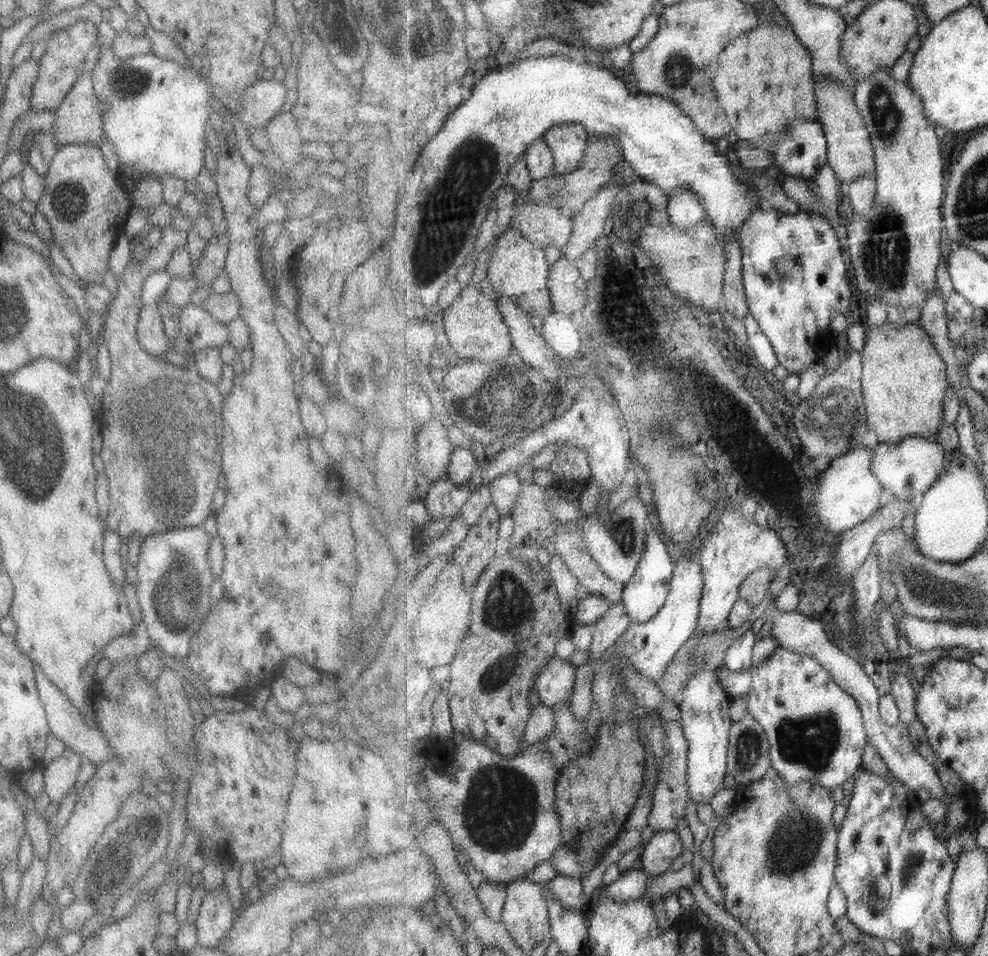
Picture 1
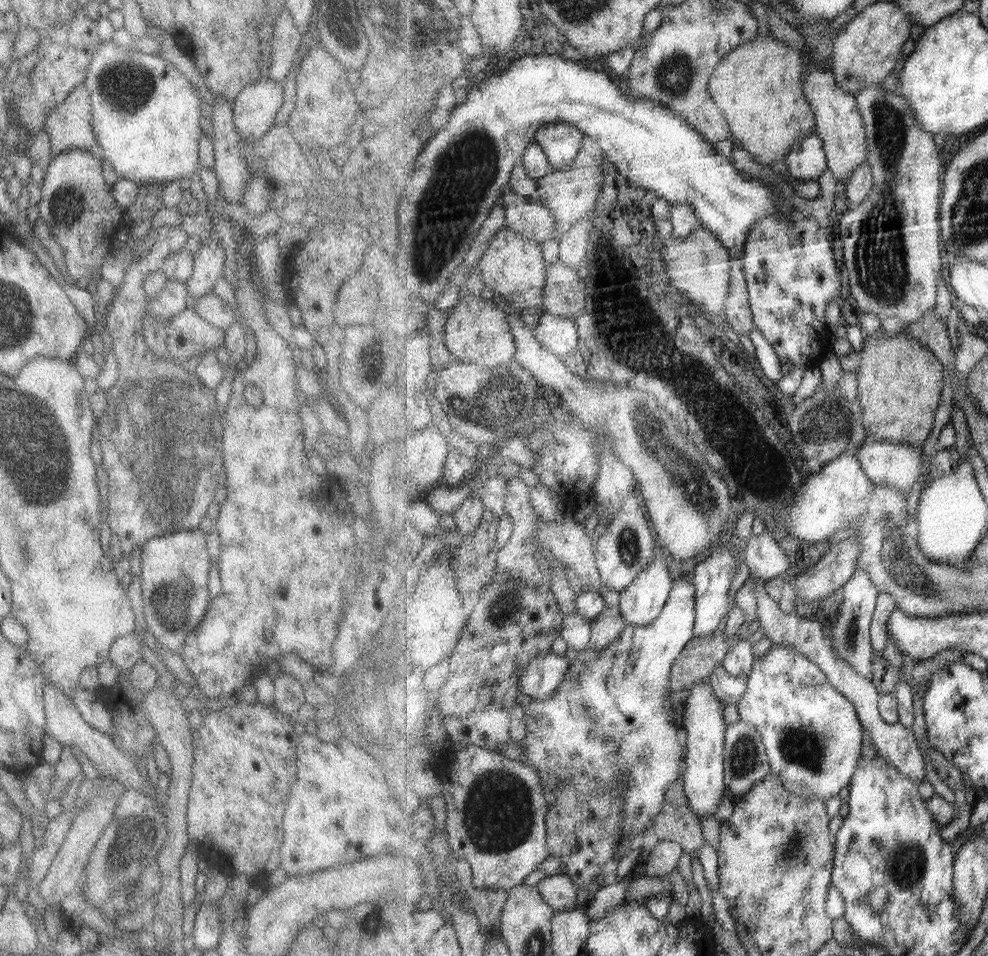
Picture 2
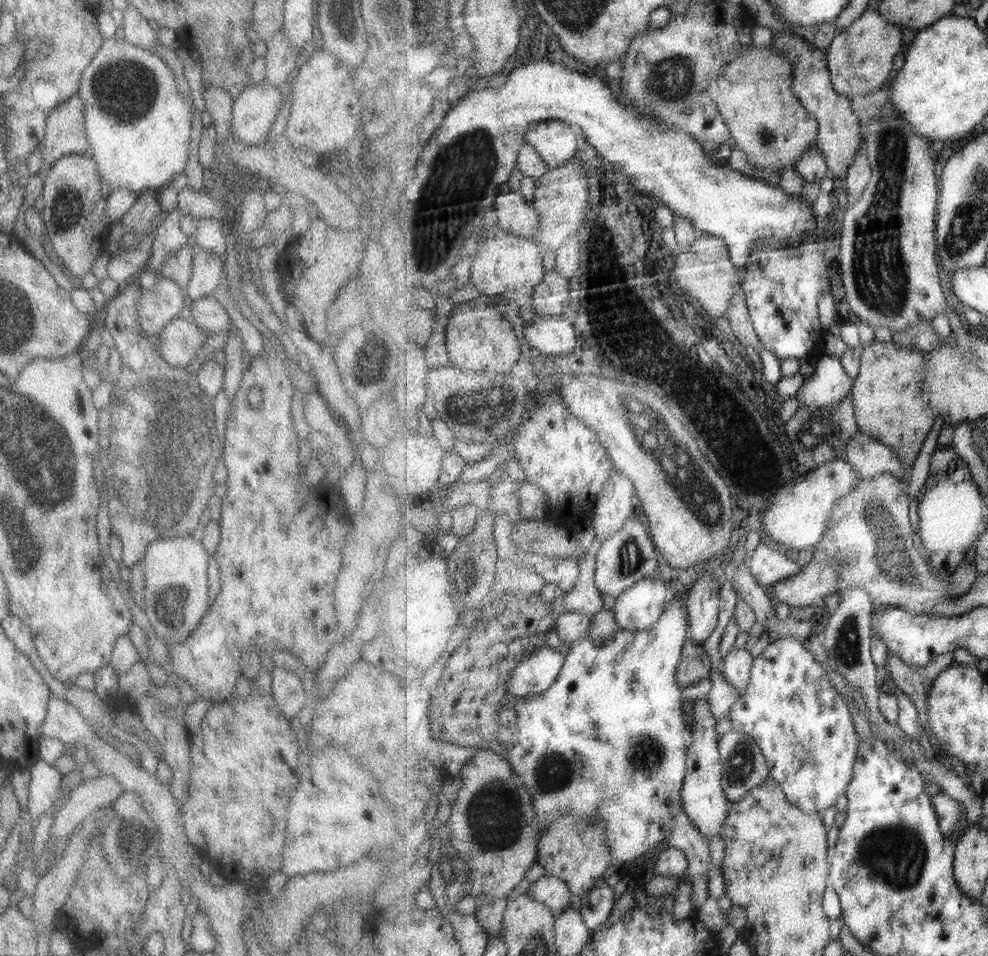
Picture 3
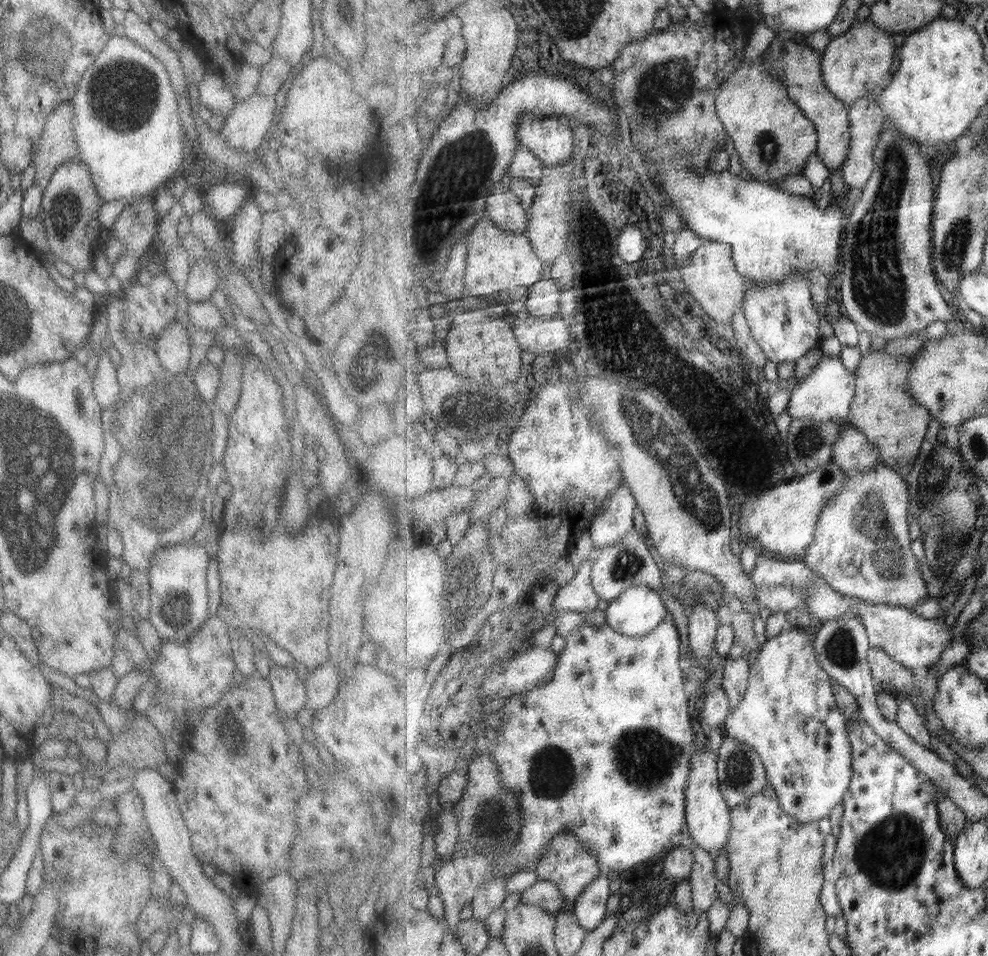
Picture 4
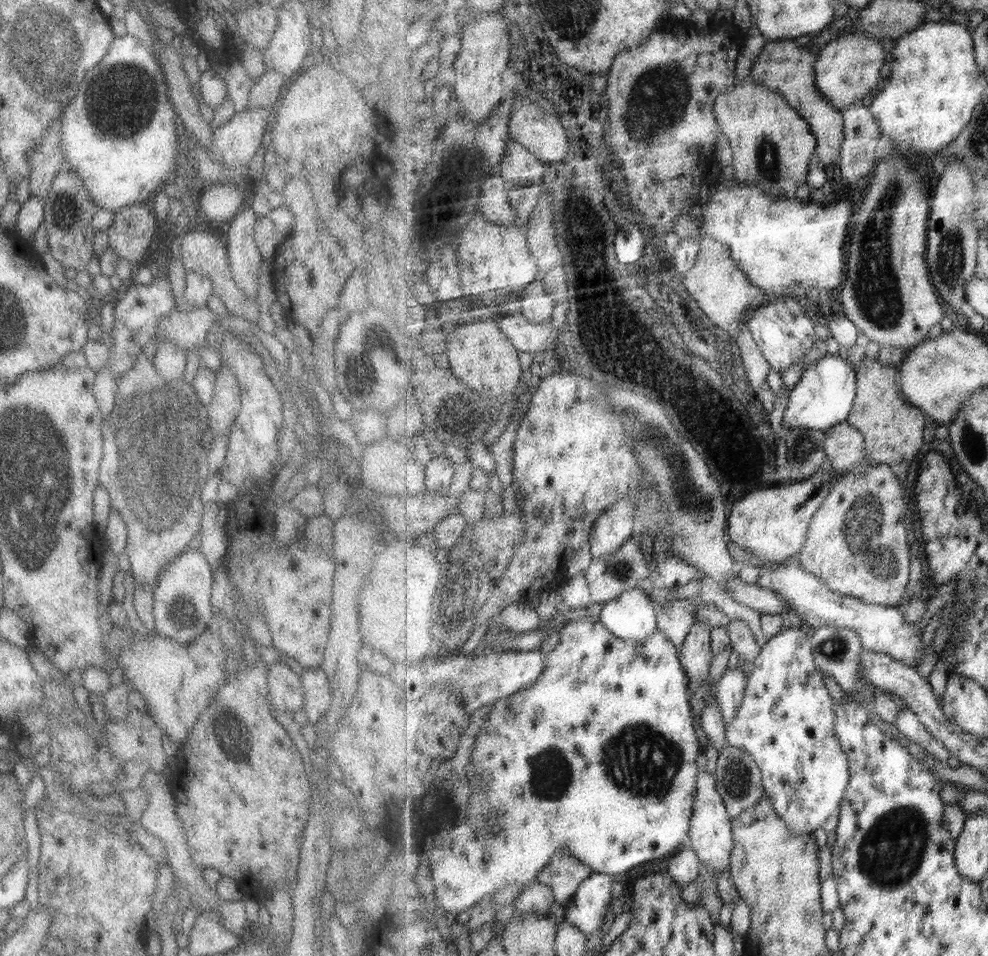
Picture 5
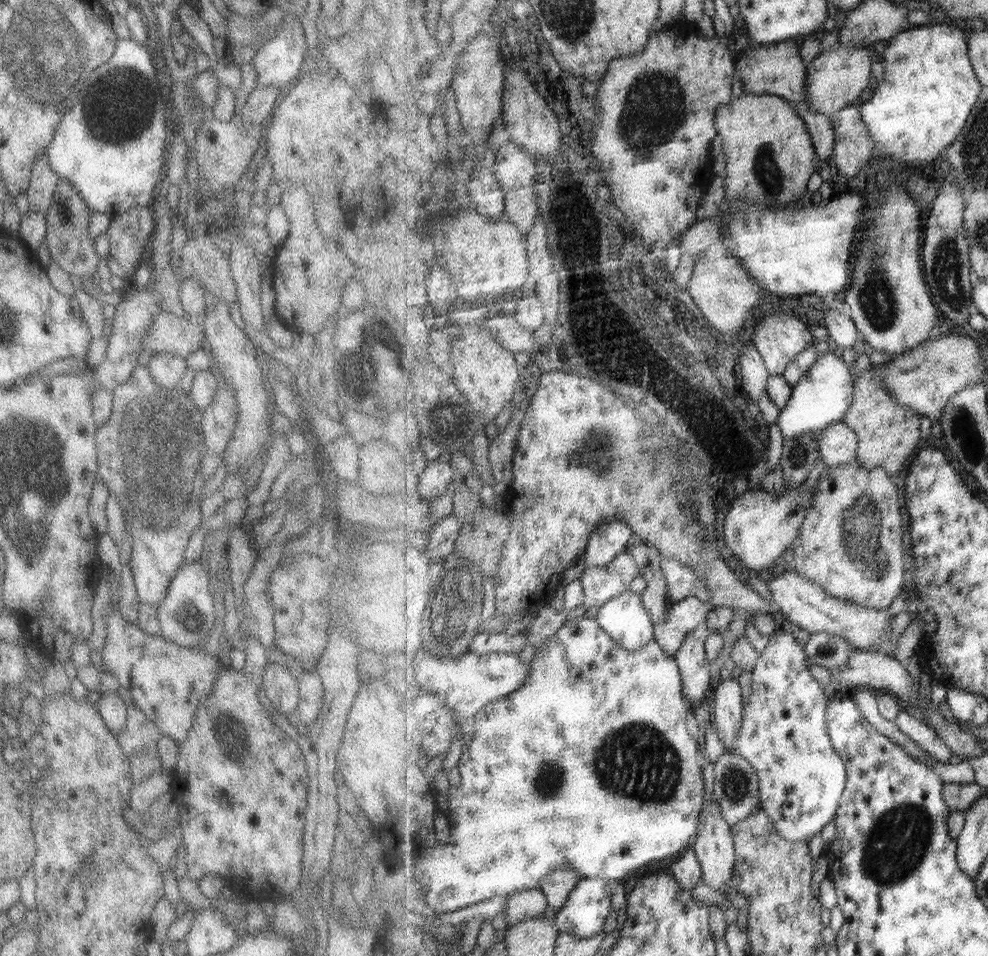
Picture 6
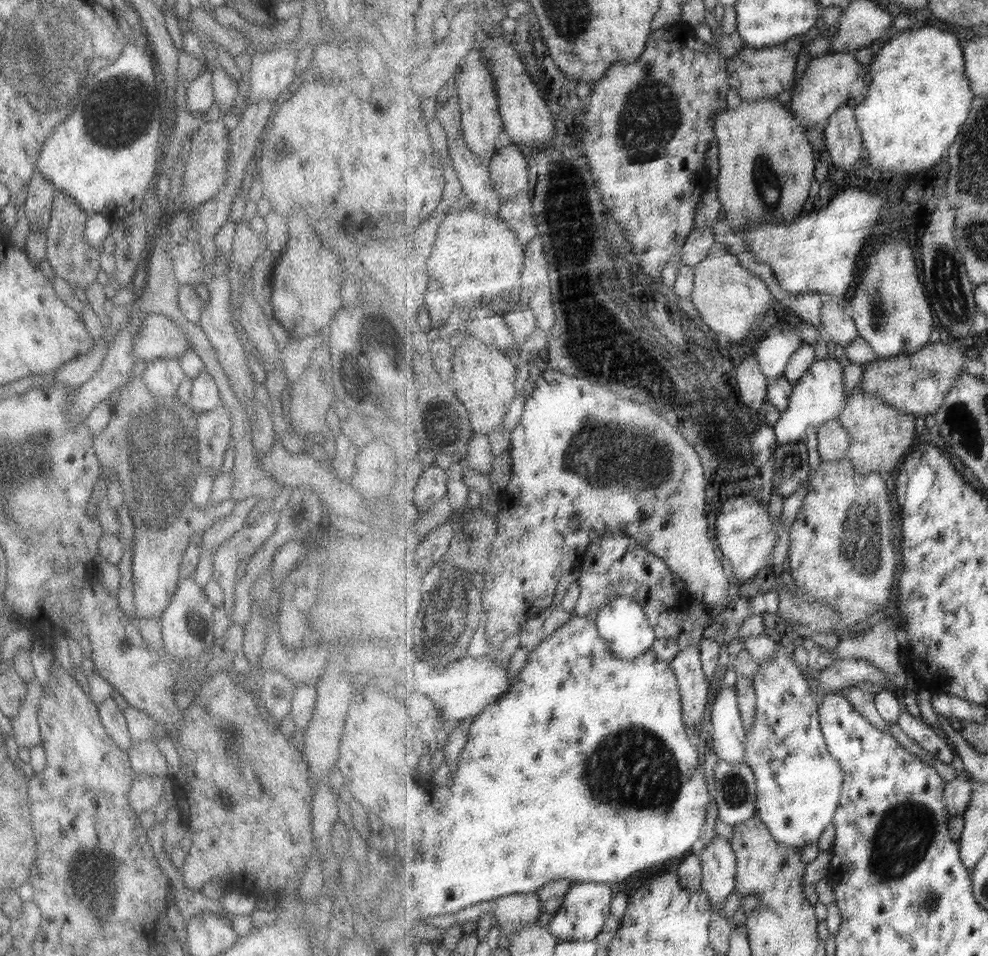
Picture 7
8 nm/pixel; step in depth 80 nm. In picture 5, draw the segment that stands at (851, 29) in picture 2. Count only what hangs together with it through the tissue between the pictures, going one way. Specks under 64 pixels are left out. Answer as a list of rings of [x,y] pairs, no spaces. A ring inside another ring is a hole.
[[[862,30],[845,32],[841,37],[833,38],[817,54],[815,61],[815,75],[822,95],[839,110],[843,111],[860,102],[871,90],[881,92],[888,83],[889,76],[881,77],[881,66],[885,65],[885,50],[879,38],[873,38]]]

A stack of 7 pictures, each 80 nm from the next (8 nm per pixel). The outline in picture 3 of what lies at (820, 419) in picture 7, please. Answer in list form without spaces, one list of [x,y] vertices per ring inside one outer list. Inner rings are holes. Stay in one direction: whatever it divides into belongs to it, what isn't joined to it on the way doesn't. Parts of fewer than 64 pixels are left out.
[[[818,356],[812,364],[815,372],[797,392],[800,407],[806,406],[820,414],[835,410],[852,393],[855,379],[847,375],[839,358]]]

